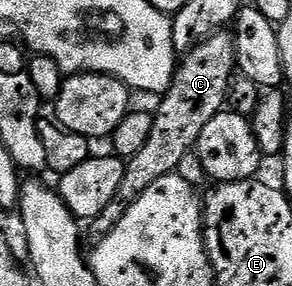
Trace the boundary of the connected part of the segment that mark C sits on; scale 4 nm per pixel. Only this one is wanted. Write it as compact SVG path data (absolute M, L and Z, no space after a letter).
M217 32L211 34L205 42L201 42L183 55L172 78L170 88L164 91L159 99L160 107L152 114L150 140L132 158L127 159L122 184L118 192L106 208L94 219L91 219L93 239L105 238L109 232L126 216L128 207L154 180L162 180L162 176L177 173L183 157L191 155L196 149L198 136L202 136L202 128L214 120L225 109L228 100L228 89L232 79L236 77L236 39L231 33Z

